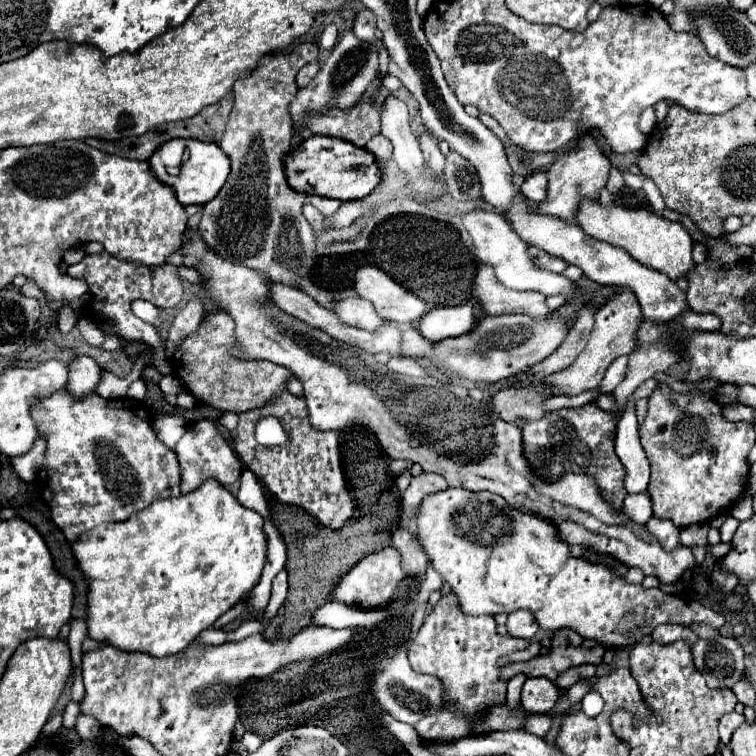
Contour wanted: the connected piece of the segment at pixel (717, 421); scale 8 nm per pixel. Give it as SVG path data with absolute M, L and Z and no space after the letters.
M660 383L648 399L648 415L644 425L638 429L642 447L650 461L650 485L648 493L652 497L654 515L660 519L670 519L676 527L688 527L694 523L712 521L716 515L726 513L738 501L738 497L746 491L750 461L748 453L754 447L754 427L742 421L726 421L722 415L722 403L706 395L692 395L688 405L680 409L672 401L672 387Z

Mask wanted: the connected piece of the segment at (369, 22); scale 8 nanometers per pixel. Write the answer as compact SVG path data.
M364 9L356 15L354 19L354 27L352 27L352 33L356 37L360 37L362 41L368 41L372 43L374 41L374 29L376 29L376 19L374 15L370 13L370 9Z

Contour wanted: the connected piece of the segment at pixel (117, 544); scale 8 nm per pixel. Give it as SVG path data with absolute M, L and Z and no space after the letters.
M208 479L204 481L198 489L194 489L192 493L180 495L180 497L168 497L168 499L160 499L156 503L152 503L148 509L132 515L128 521L122 523L100 523L98 527L90 529L88 533L84 533L80 537L78 543L72 545L72 551L78 559L80 569L84 571L84 575L90 581L90 591L88 591L88 637L96 639L96 641L108 641L110 645L122 649L122 651L142 651L154 657L166 657L166 655L176 655L180 651L184 651L192 639L214 625L214 621L224 615L230 607L234 607L238 601L242 601L252 587L260 581L260 573L268 561L268 541L266 541L266 533L264 529L264 519L252 511L246 509L238 503L238 499L224 487L220 485L216 479Z

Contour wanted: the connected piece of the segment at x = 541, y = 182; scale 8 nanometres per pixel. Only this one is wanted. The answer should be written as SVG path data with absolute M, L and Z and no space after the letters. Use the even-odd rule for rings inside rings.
M536 171L524 179L520 185L520 193L524 193L526 199L540 203L546 197L546 171Z

